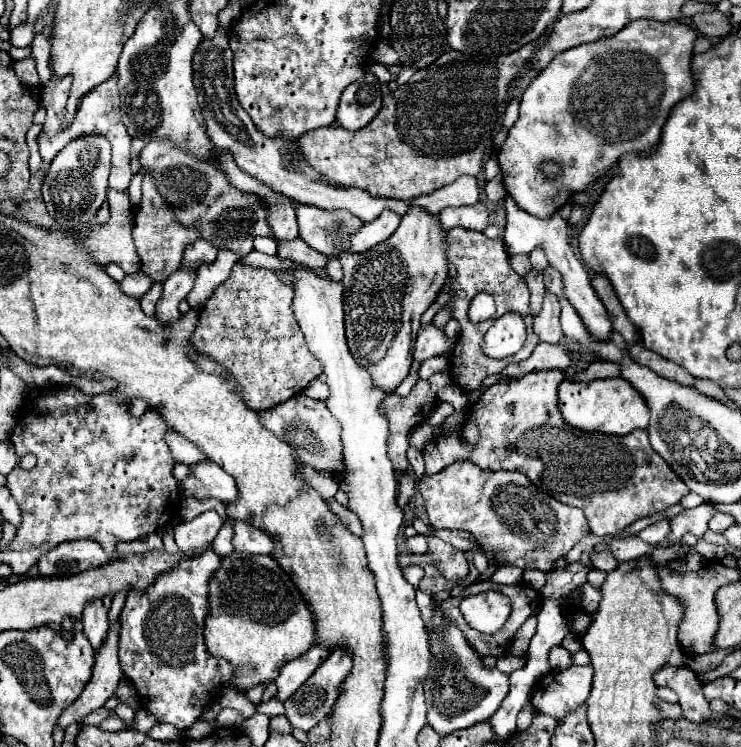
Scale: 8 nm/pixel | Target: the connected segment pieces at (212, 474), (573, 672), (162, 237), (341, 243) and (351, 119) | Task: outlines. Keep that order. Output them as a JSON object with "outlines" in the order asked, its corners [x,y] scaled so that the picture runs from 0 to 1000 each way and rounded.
{"outlines":[[[[286,617],[265,620],[262,625],[256,625],[256,636],[243,644],[243,655],[248,665],[262,665],[267,671],[289,665],[310,673],[321,665],[321,652],[316,641],[310,641],[310,636]]],[[[772,890],[761,898],[740,901],[718,928],[718,944],[726,954],[748,963],[761,963],[783,941],[791,938],[799,922],[799,893]]],[[[194,234],[194,245],[192,245],[192,272],[189,277],[181,282],[181,307],[178,307],[178,315],[181,315],[181,325],[184,325],[184,333],[186,333],[186,344],[189,344],[189,360],[205,373],[205,376],[224,376],[227,368],[232,368],[235,363],[240,363],[240,352],[246,347],[246,339],[248,339],[248,331],[254,325],[262,325],[267,320],[267,309],[259,307],[259,304],[246,304],[238,299],[235,293],[235,285],[238,280],[229,277],[213,258],[211,253],[211,240],[208,234]]],[[[402,274],[399,288],[405,320],[440,344],[456,344],[462,336],[470,336],[470,317],[491,301],[467,280],[440,282],[418,274]]],[[[494,98],[486,108],[467,116],[456,143],[456,167],[470,175],[483,175],[497,167],[513,149],[516,122],[502,98]]]]}

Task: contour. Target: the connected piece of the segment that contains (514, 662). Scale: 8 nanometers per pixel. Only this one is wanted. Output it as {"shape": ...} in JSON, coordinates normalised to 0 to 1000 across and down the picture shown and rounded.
{"shape":[[[677,877],[677,880],[672,880],[672,888],[669,888],[669,893],[683,904],[688,904],[691,898],[696,898],[707,890],[710,890],[710,880],[694,880],[694,877]]]}

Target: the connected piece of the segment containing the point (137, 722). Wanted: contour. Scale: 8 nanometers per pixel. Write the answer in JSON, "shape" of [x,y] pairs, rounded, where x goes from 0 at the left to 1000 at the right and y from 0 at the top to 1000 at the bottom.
{"shape":[[[186,949],[186,952],[184,952],[184,963],[181,963],[178,976],[184,976],[184,979],[202,979],[208,971],[211,971],[208,957],[202,957],[202,954],[194,952],[194,949]]]}

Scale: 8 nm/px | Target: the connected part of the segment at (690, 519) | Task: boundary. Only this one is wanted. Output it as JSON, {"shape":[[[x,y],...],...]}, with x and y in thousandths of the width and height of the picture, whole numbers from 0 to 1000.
{"shape":[[[955,673],[937,681],[923,681],[910,695],[904,695],[904,716],[891,727],[891,732],[915,727],[926,714],[934,714],[939,722],[945,722],[955,711],[955,697],[961,695],[964,687],[964,679]]]}

